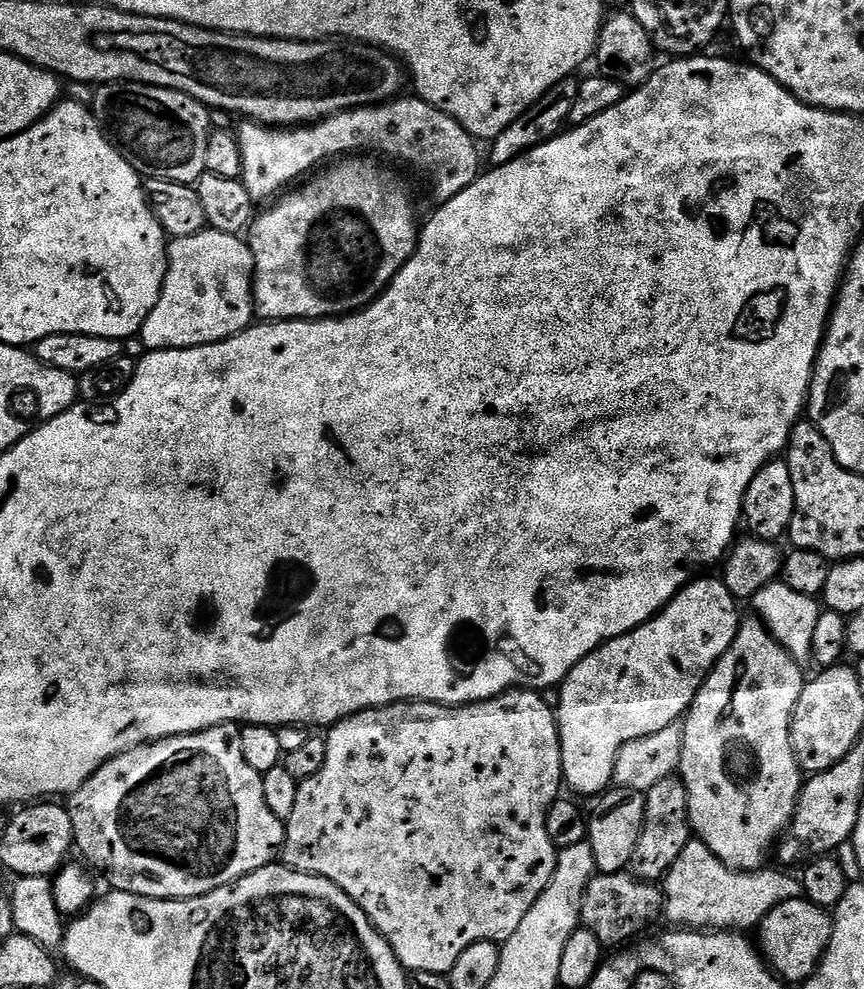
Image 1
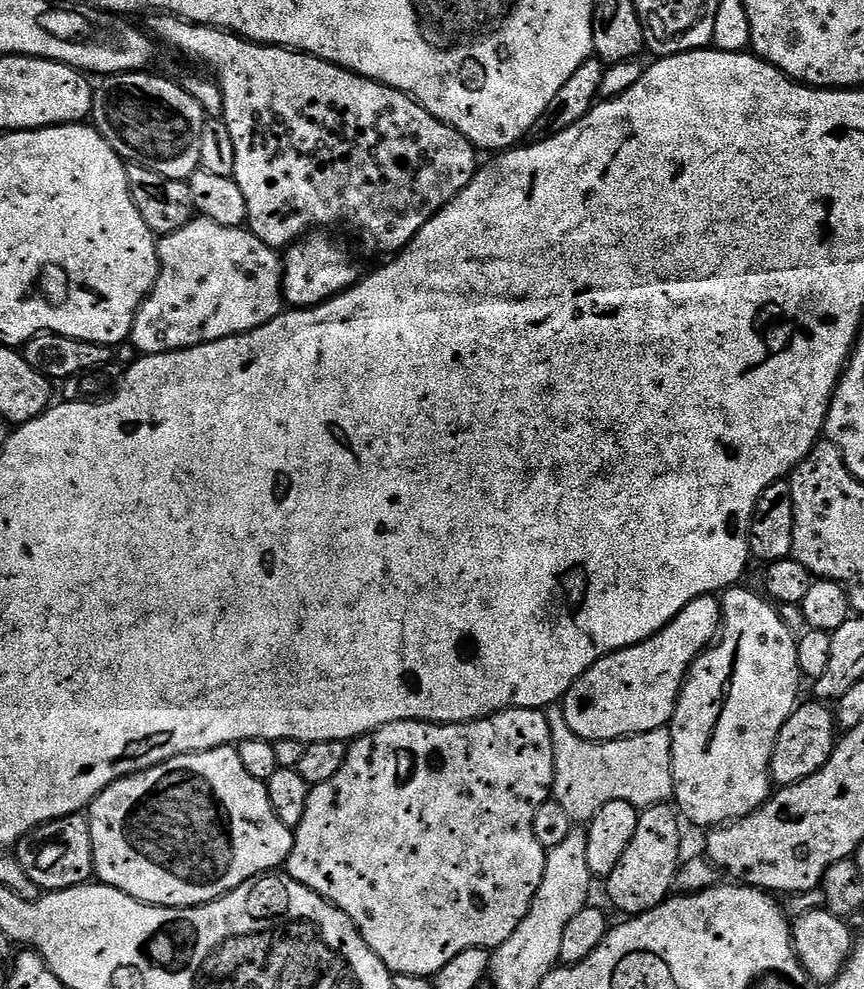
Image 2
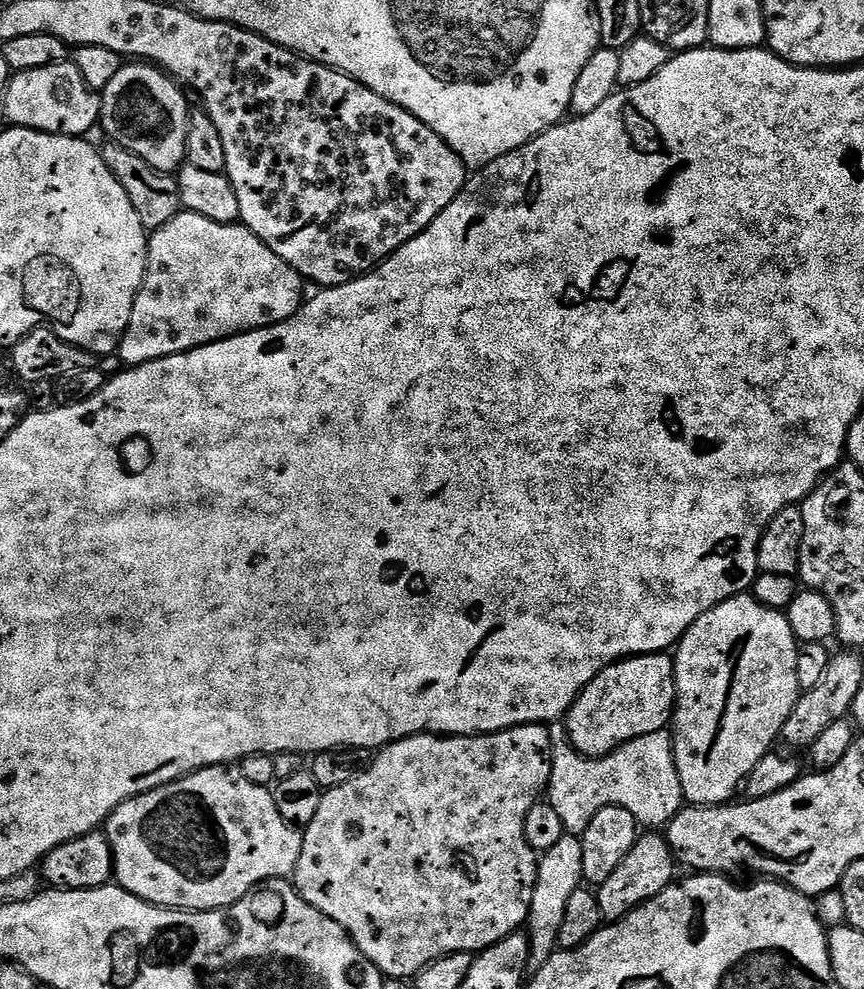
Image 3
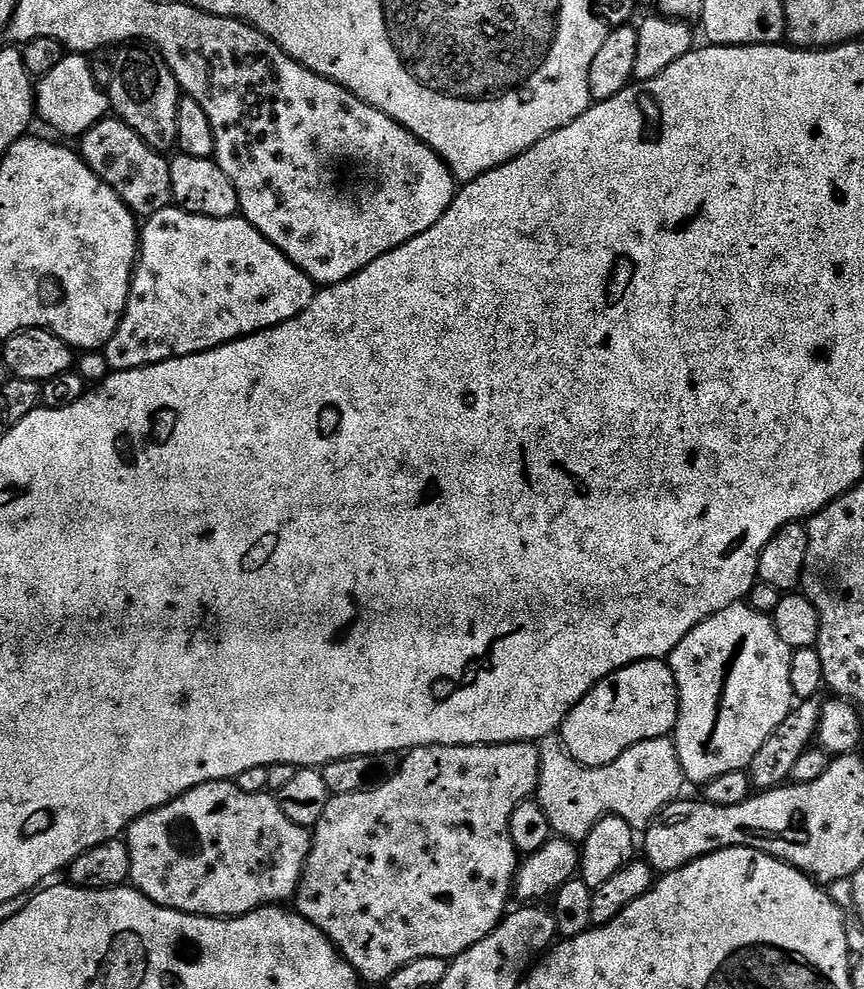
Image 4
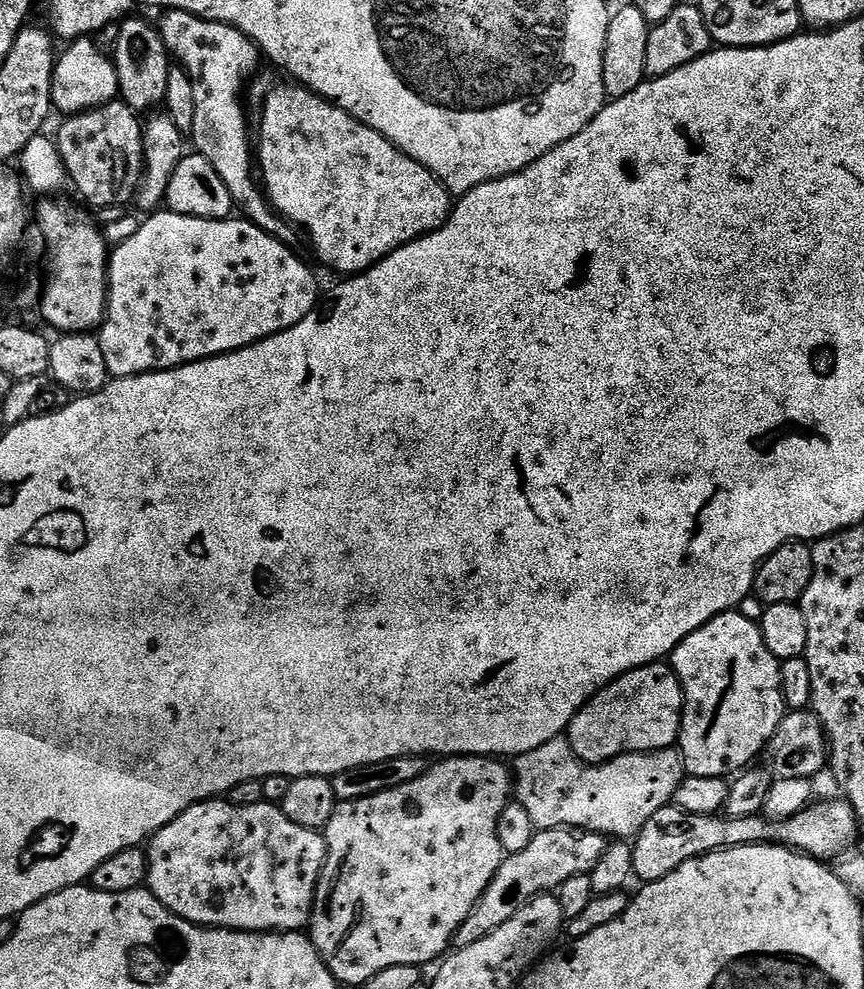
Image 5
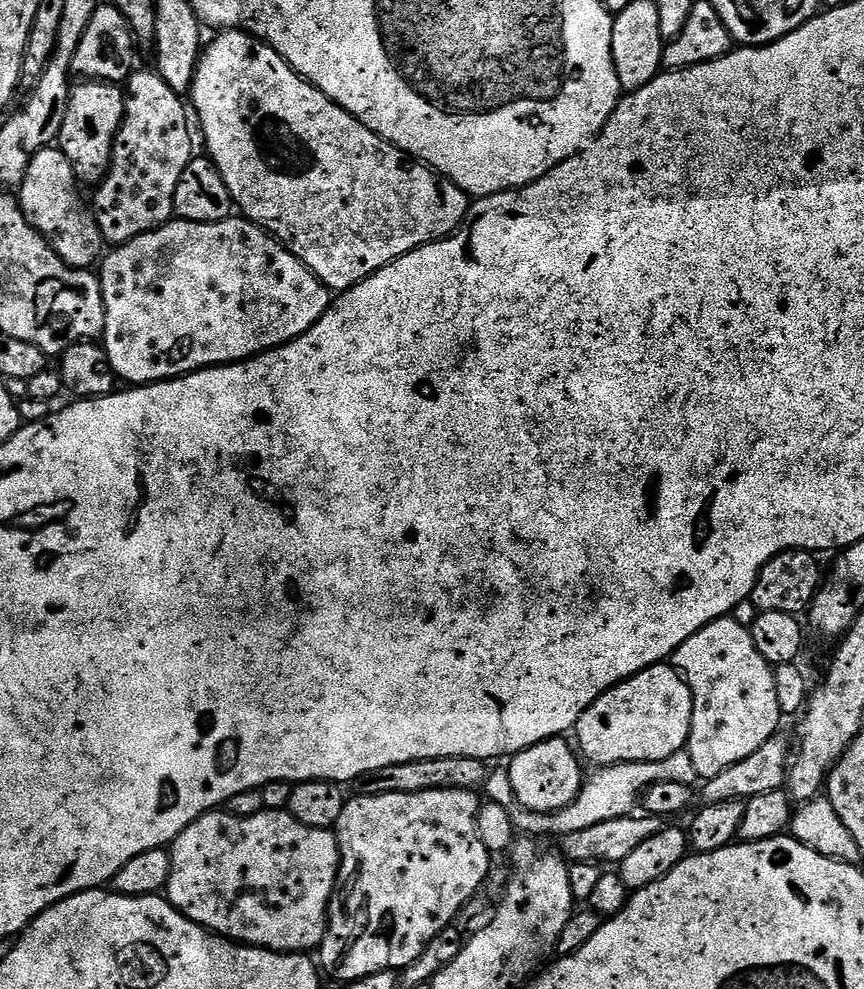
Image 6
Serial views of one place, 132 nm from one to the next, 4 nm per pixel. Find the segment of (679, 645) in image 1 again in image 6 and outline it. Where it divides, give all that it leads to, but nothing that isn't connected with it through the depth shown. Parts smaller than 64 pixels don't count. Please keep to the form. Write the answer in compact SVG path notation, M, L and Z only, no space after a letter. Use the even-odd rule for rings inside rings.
M671 663L655 664L630 679L616 684L606 694L602 694L582 714L574 729L574 737L580 743L580 752L592 766L610 764L637 764L638 762L658 762L670 758L670 754L685 751L690 726L692 725L692 695L683 676Z

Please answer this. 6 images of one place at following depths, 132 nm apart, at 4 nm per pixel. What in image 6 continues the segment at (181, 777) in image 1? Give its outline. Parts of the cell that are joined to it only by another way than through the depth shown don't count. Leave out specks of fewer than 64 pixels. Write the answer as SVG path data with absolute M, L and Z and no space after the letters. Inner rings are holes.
M226 810L207 812L198 818L170 845L172 861L170 862L170 878L166 889L166 899L186 918L200 924L209 932L214 932L226 940L237 944L247 944L253 948L268 948L271 952L294 952L312 954L319 949L328 929L328 904L332 901L332 893L336 891L336 879L340 873L340 847L336 841L335 831L326 828L311 828L298 822L287 810L265 810L250 818L232 816Z

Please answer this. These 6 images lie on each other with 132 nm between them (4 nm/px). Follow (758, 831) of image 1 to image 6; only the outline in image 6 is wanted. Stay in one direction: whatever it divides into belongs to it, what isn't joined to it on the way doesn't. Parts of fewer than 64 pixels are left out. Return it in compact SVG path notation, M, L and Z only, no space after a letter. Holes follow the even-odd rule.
M731 618L710 622L678 646L670 663L688 683L692 695L692 725L686 751L694 758L697 777L722 774L722 770L750 758L762 742L777 735L782 717L774 691L774 668L758 654L749 629Z

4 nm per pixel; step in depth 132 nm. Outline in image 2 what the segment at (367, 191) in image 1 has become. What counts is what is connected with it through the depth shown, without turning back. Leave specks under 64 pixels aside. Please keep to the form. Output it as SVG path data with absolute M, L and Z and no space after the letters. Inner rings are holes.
M309 234L283 253L284 299L293 309L303 310L324 304L333 296L348 291L361 279L362 271L352 256L332 234Z

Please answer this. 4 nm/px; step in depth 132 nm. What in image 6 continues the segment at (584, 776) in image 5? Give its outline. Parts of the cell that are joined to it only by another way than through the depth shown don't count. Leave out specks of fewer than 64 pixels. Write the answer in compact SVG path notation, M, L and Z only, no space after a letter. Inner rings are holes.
M685 750L683 752L675 752L670 754L670 758L662 758L658 762L638 762L637 764L610 764L600 766L595 769L596 772L592 777L585 779L580 786L580 793L574 798L574 802L570 802L562 810L557 812L527 812L527 810L518 802L518 798L514 794L514 790L510 786L510 778L507 771L496 770L489 771L487 780L484 781L483 791L488 791L486 794L488 800L498 802L498 806L503 806L506 814L510 814L510 818L514 822L517 833L527 834L532 838L541 838L540 836L557 836L563 838L574 834L578 830L586 830L586 826L598 826L598 822L610 822L610 818L622 818L623 816L633 815L635 806L643 797L644 792L652 784L658 782L682 782L689 786L697 783L698 777L694 770L694 758L690 758L690 754Z

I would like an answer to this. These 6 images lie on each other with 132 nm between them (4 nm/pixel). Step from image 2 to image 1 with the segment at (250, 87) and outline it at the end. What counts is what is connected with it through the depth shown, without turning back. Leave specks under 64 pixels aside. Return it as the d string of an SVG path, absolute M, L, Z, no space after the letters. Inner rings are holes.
M404 94L385 104L369 104L367 108L351 108L315 124L241 124L244 125L237 127L235 133L242 150L242 179L254 202L279 197L321 166L349 154L389 156L400 164L409 164L432 183L432 192L440 202L462 194L482 172L474 137L453 116L430 106L430 102L415 94Z

